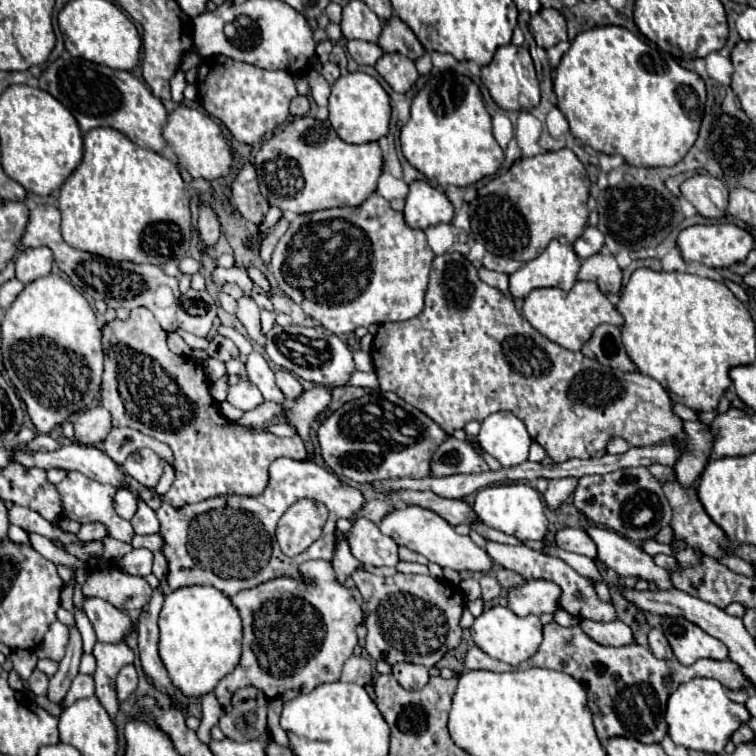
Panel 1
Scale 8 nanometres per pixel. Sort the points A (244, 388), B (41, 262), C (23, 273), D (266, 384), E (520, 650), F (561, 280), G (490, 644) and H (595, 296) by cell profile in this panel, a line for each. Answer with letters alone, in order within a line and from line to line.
A
B C
D
E G
F
H

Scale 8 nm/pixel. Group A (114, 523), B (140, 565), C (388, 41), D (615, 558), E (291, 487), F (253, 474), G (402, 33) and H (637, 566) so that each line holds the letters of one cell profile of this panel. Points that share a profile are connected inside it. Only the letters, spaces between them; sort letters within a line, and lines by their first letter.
A
B
C G
D H
E
F

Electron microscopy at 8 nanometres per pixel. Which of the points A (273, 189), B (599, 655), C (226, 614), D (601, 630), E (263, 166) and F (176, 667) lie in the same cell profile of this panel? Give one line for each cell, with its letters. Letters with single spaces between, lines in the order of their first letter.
A E
B
C F
D

